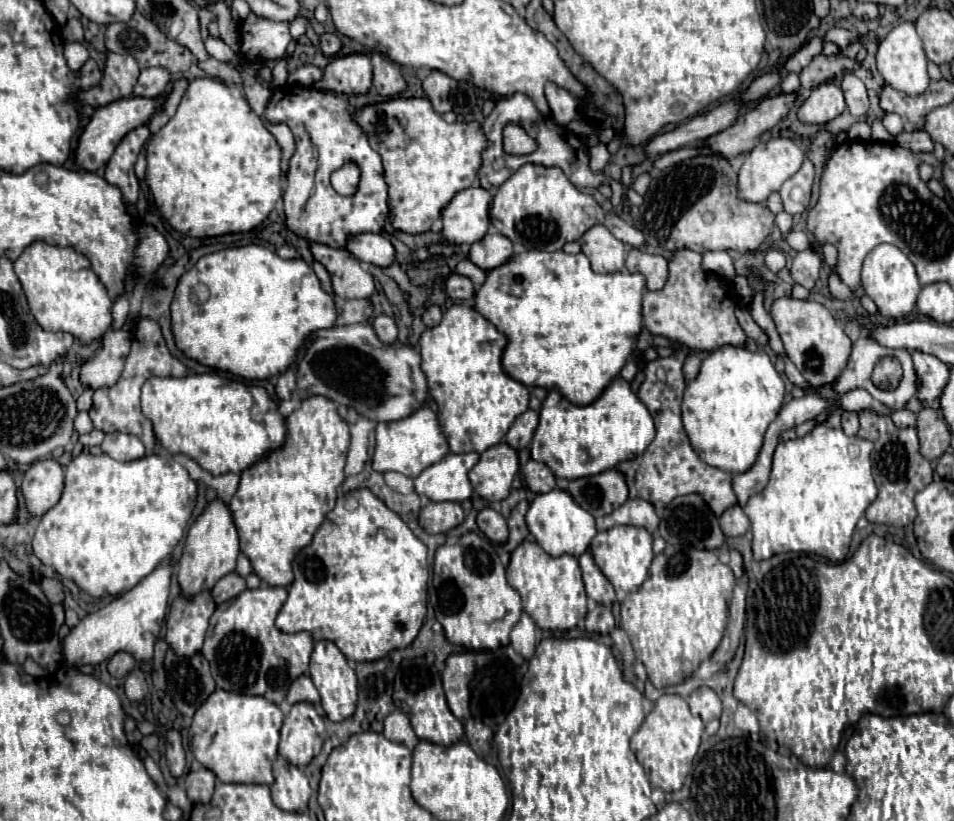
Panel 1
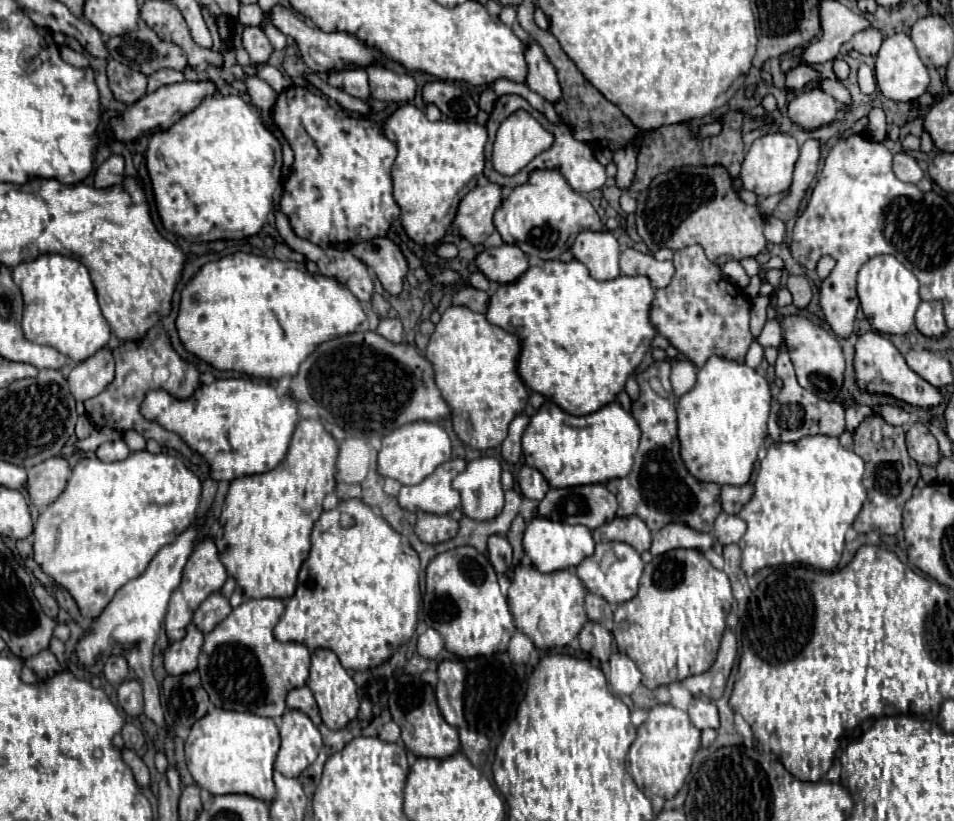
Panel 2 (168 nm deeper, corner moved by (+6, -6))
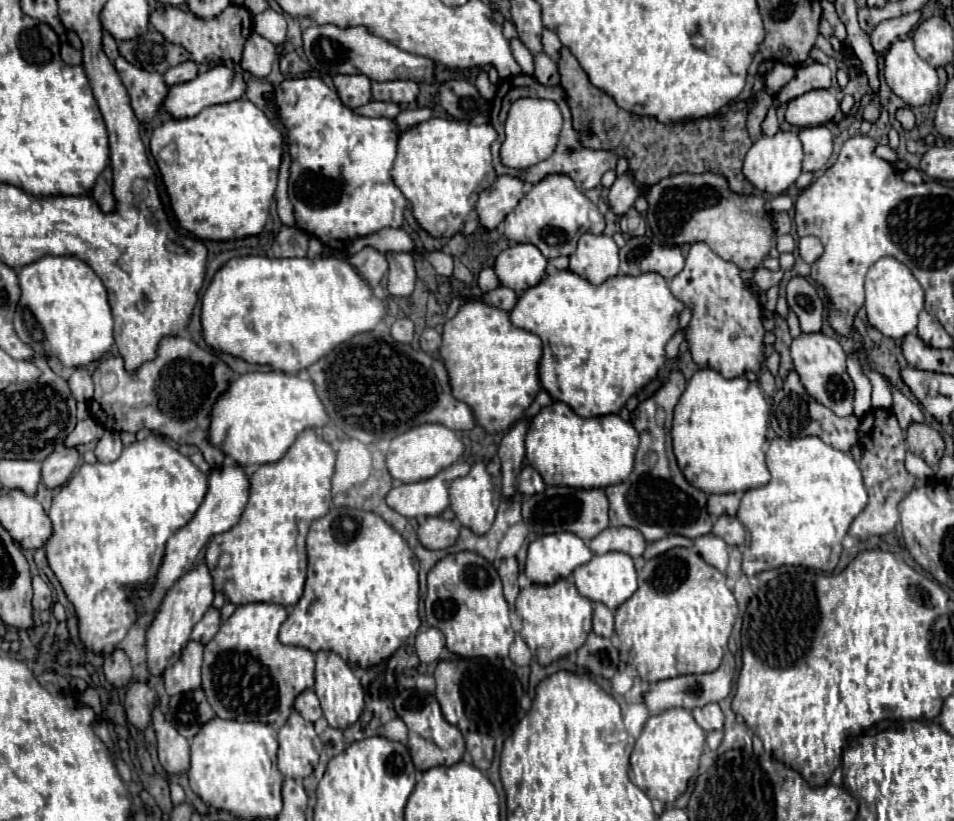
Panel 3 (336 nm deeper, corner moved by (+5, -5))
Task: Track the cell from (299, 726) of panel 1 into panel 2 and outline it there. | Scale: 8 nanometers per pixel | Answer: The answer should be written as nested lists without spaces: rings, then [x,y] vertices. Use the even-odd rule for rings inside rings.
[[[285,711],[281,723],[281,749],[275,759],[275,769],[285,777],[299,777],[323,749],[321,733],[311,719],[301,711]]]

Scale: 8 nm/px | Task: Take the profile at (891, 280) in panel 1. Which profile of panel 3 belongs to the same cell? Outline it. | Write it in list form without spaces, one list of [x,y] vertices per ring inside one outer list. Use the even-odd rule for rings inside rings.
[[[880,258],[870,266],[866,274],[866,314],[868,322],[890,338],[904,338],[908,332],[914,332],[918,324],[918,314],[924,308],[924,290],[914,274],[896,258]]]

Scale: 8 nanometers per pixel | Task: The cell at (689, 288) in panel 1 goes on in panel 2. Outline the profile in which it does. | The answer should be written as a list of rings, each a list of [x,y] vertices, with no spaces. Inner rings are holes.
[[[701,245],[685,247],[673,255],[675,275],[665,289],[655,291],[651,303],[651,323],[655,331],[669,339],[669,343],[681,351],[697,367],[705,365],[711,355],[719,355],[737,363],[743,363],[745,353],[753,341],[749,331],[751,305],[747,297],[713,265]]]

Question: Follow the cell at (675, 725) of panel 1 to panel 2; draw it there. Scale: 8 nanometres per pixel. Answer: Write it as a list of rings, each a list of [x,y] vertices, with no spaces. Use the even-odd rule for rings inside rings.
[[[655,705],[653,709],[649,709],[649,717],[647,721],[637,729],[637,739],[633,741],[629,755],[627,755],[627,765],[629,765],[629,773],[633,777],[633,781],[641,787],[643,785],[643,793],[647,797],[659,795],[665,799],[673,799],[675,793],[683,787],[685,777],[689,775],[695,757],[695,751],[699,749],[701,743],[701,729],[697,729],[691,721],[689,715],[681,709],[675,709],[673,705]]]

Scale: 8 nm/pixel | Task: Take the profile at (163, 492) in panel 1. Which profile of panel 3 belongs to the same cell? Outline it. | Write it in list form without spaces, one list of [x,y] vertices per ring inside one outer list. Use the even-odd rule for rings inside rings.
[[[156,436],[132,442],[122,450],[120,458],[110,464],[82,464],[78,472],[58,490],[48,512],[54,534],[46,542],[46,556],[68,600],[76,608],[80,640],[88,650],[94,654],[108,654],[118,642],[122,642],[130,626],[138,620],[132,596],[140,588],[146,590],[152,586],[164,558],[166,540],[192,520],[206,490],[206,474],[202,474],[190,458],[182,456]]]

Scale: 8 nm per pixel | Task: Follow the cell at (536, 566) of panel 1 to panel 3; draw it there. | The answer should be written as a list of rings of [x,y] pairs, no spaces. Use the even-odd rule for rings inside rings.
[[[558,580],[552,586],[532,584],[520,590],[516,600],[516,616],[522,622],[520,636],[542,666],[576,652],[586,642],[586,636],[592,632],[592,610],[592,602],[580,596],[570,580]]]

